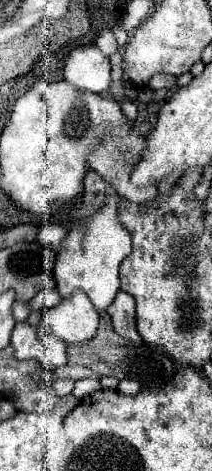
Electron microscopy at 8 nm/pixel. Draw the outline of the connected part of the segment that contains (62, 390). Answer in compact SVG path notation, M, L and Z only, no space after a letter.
M58 378L56 382L50 384L50 392L56 396L66 396L72 392L72 388L74 388L74 380L68 380L68 378Z

